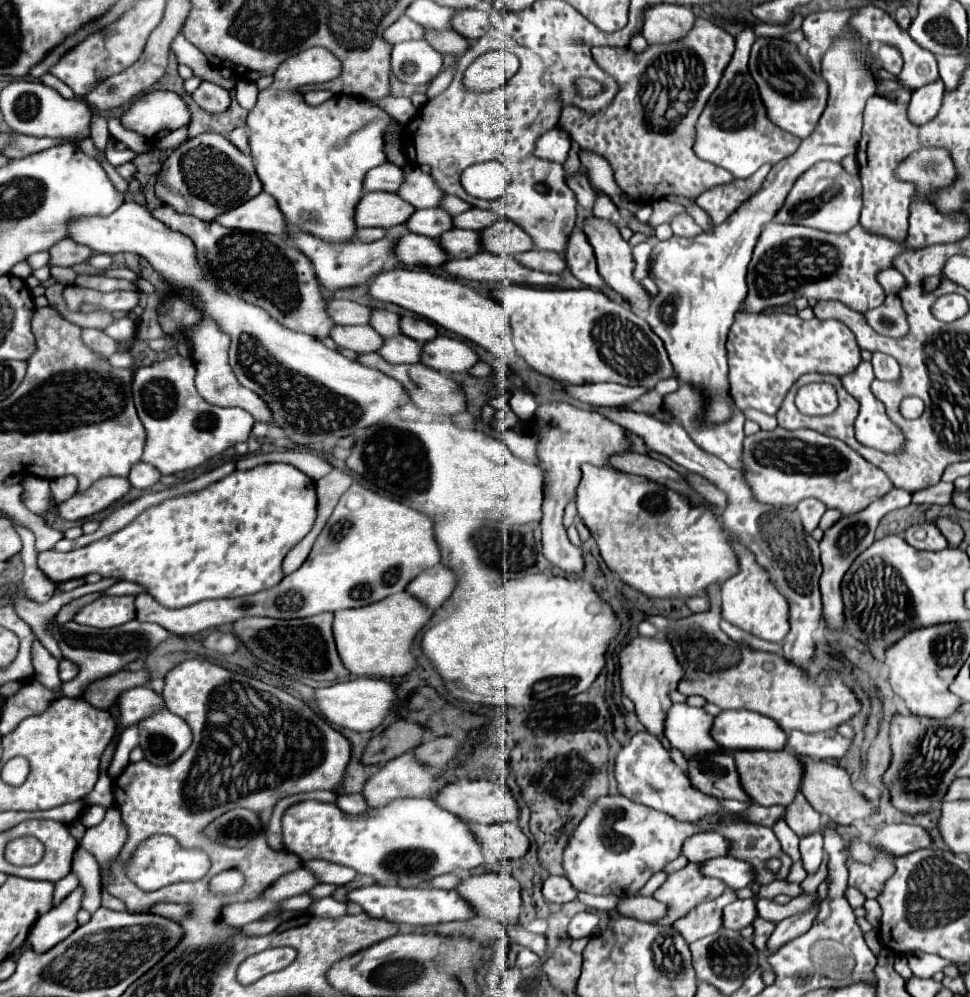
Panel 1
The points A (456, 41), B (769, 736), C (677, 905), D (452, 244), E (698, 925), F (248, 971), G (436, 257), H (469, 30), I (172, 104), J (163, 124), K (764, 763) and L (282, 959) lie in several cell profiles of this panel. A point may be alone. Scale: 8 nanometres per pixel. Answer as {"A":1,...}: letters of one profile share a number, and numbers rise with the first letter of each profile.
{"A":1,"B":2,"C":3,"D":4,"E":5,"F":6,"G":7,"H":8,"I":9,"J":9,"K":10,"L":6}

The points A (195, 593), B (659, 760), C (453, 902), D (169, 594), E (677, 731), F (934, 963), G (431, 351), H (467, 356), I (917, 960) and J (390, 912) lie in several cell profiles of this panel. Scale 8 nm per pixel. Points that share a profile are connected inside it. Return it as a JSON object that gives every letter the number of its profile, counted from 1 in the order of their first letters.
{"A":1,"B":2,"C":3,"D":1,"E":4,"F":5,"G":6,"H":6,"I":5,"J":3}

